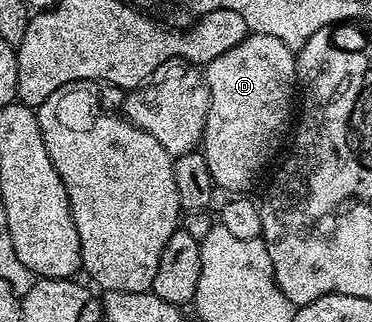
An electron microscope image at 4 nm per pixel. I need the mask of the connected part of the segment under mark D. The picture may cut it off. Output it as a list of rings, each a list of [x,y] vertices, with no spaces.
[[[259,32],[247,34],[244,42],[240,42],[240,46],[232,46],[232,50],[220,54],[220,58],[212,58],[210,64],[205,65],[204,75],[206,85],[208,86],[208,118],[204,122],[204,134],[202,135],[202,143],[200,150],[204,154],[204,158],[208,162],[208,170],[212,170],[212,178],[214,179],[215,189],[222,188],[226,194],[242,194],[247,191],[246,187],[253,182],[258,176],[258,171],[269,162],[274,156],[274,151],[282,144],[282,135],[286,132],[286,123],[291,123],[292,112],[290,116],[290,103],[296,100],[296,85],[298,83],[298,62],[296,59],[295,49],[284,46],[284,42],[280,42],[280,38],[272,38],[268,34],[260,34]]]

